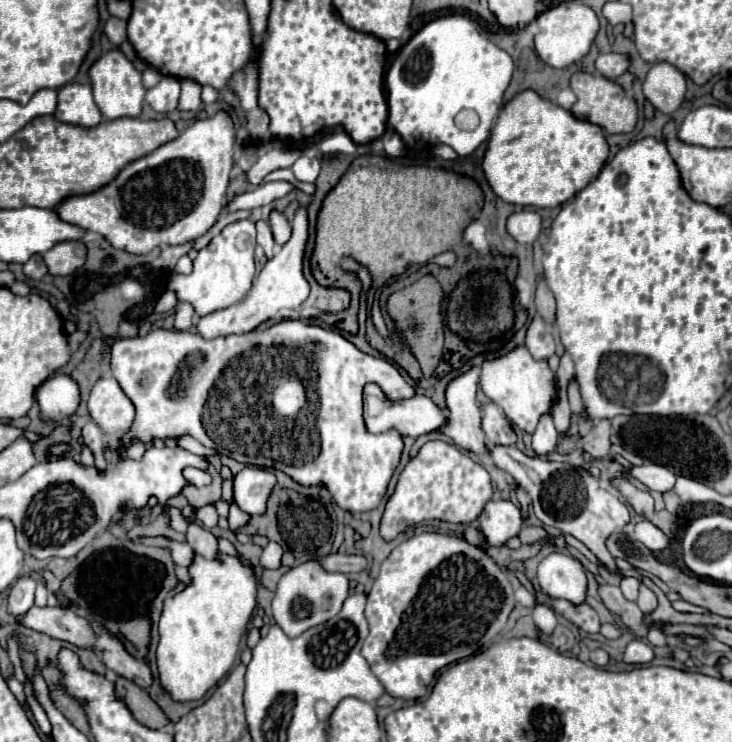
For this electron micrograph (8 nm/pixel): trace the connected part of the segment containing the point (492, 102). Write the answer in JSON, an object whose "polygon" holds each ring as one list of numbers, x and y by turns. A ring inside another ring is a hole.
{"polygon":[[450,14,436,18,410,38,410,42,398,52,386,74,388,122,410,148,432,148,436,144,448,144,458,152,458,156,468,156,490,136,492,122,496,118,496,112,500,112,500,102,512,78,512,66,514,62,508,52,492,44,488,38,480,36,478,24,470,16],[464,108,478,114,480,124,476,130,466,132,454,124,456,114]]}

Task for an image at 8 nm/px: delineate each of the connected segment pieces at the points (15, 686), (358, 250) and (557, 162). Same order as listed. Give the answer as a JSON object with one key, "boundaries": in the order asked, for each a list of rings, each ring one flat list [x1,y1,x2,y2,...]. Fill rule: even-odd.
{"boundaries":[[[11,676,8,681,8,687,16,696,17,700,23,705,23,708,27,711,30,710,30,706,26,701,26,696,24,693,23,685,15,678,15,676]],[[374,154,358,156,336,188,326,196,318,214,316,248,312,256,314,278,316,272,328,270,328,262,340,262,344,256,352,256,360,264,368,266,372,278,382,278,382,284,386,284,392,276,406,272,410,264,424,264,448,248,466,258,476,258,472,250,462,244,462,234,482,206,484,192,478,182,468,176,428,166,402,166]],[[524,90,500,112,482,168,492,190,504,202,556,208,596,180,608,160,608,152,610,148,600,126,578,120,570,110,540,98,534,90]]]}

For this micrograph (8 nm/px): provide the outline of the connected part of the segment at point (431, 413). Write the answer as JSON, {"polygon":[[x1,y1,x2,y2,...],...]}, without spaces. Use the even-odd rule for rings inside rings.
{"polygon":[[368,384,364,388,364,420,366,420,366,428,374,434,386,432,390,428,396,428,400,434,404,436,422,436,422,434,430,434,430,432,438,432,448,416,428,398,428,396,414,396,410,400,400,400,400,402,390,402,384,392,380,390,380,386,376,384]]}

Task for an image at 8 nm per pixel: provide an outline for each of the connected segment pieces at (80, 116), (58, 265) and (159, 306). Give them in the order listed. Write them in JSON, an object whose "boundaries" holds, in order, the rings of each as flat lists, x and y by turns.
{"boundaries":[[[78,82,62,86,58,90,58,106,54,116,64,124,80,124,84,128,100,124,102,114,94,104,92,86]],[[60,242,44,254,50,276,68,276,86,262,84,242]],[[164,292,164,294,158,298,154,312,156,312,156,314,166,314,166,312,172,312,176,306,178,306,178,298,174,296,174,292]]]}

